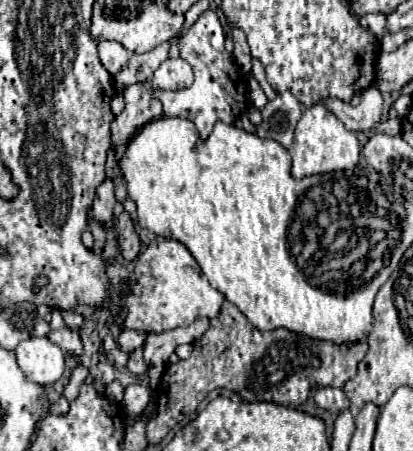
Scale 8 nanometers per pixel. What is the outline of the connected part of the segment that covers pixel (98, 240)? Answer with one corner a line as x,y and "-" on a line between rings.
90,218
90,232
92,232
92,236
94,236
94,246
92,246
92,252
94,254
102,254
102,248
104,248
104,242
106,242
106,232
104,232
104,228
98,224
98,222
94,222
92,218

